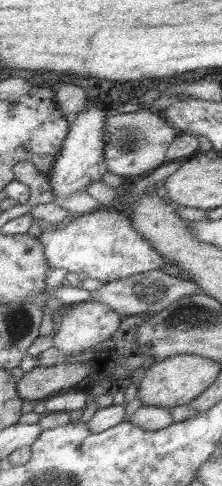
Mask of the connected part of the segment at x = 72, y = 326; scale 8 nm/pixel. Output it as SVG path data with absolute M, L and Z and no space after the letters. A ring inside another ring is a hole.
M83 301L68 307L68 311L61 315L59 328L53 328L53 339L51 348L60 352L60 359L74 354L79 354L83 350L96 348L103 340L110 338L119 329L122 315L112 311L106 304L95 301Z

